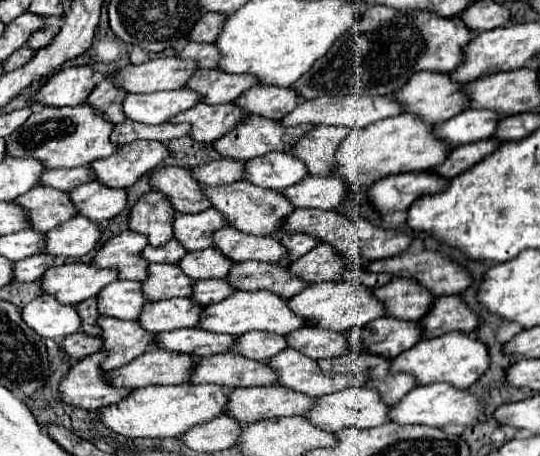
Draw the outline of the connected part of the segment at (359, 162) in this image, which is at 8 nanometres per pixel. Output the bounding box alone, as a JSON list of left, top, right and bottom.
[331,112,451,184]

